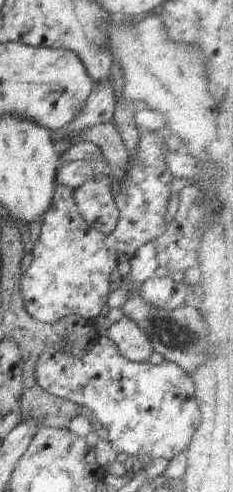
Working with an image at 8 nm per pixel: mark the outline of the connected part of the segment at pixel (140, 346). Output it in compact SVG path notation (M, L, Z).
M126 315L112 322L104 334L118 349L118 352L130 362L147 363L154 349L147 334Z

